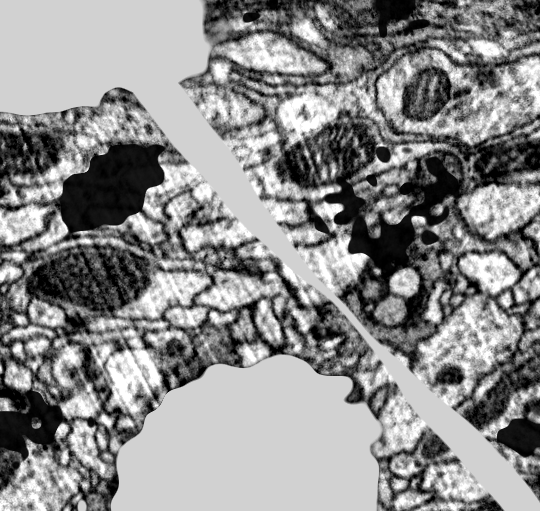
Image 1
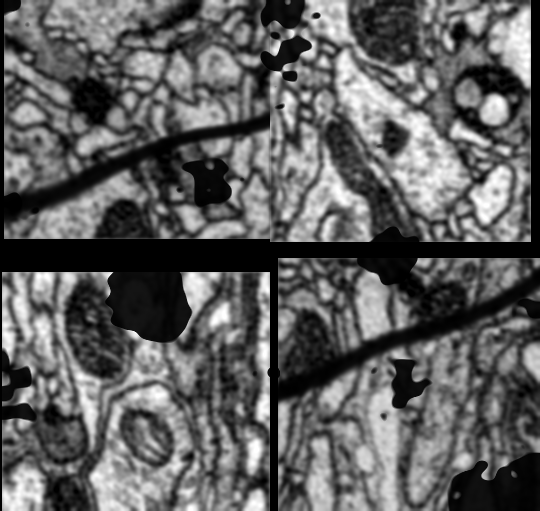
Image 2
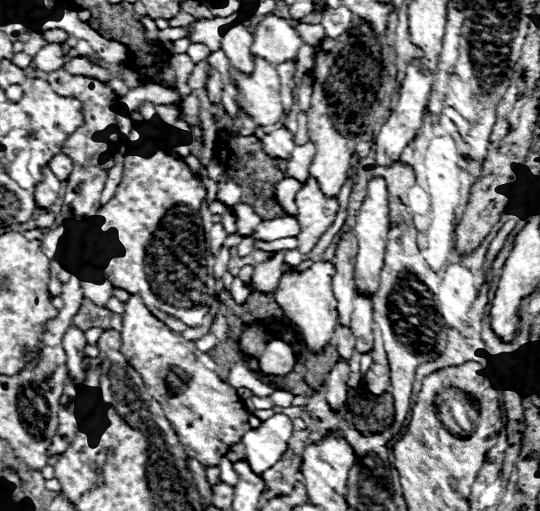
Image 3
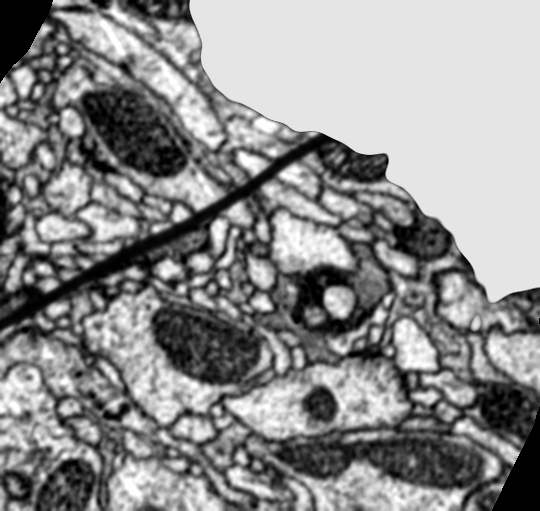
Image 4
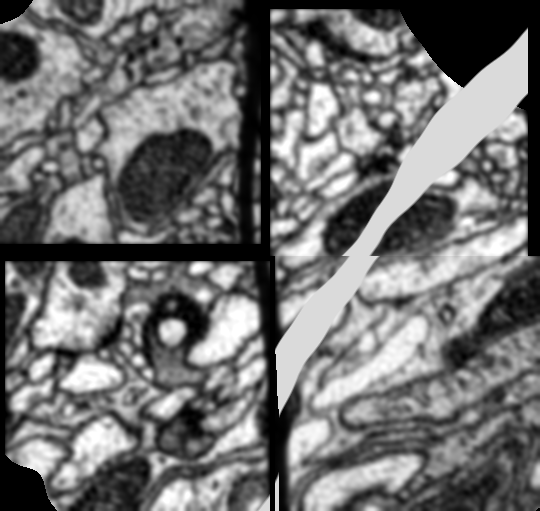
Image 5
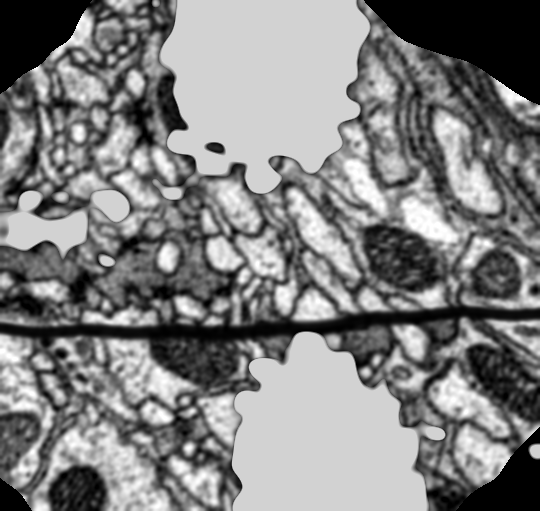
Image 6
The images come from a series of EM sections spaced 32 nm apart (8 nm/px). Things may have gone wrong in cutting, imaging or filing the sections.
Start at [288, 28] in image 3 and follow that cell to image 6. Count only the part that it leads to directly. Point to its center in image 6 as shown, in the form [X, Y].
[111, 153]

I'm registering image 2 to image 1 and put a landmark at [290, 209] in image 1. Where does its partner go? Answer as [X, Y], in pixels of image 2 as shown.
[45, 279]

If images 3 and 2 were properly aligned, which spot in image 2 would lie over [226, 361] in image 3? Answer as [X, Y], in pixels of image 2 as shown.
[443, 115]

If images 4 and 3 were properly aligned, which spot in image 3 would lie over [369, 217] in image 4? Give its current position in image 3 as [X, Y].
[362, 354]

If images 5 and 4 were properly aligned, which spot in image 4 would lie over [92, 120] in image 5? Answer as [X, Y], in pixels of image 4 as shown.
[179, 430]

